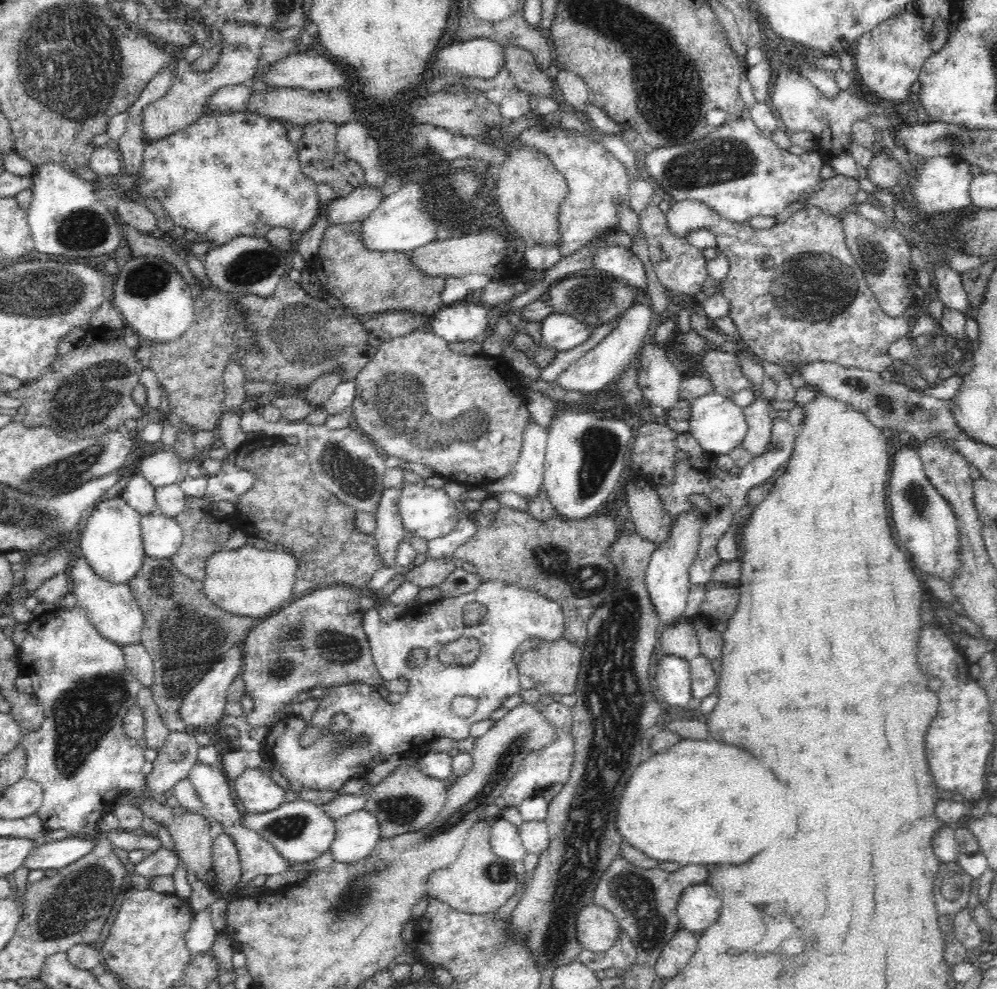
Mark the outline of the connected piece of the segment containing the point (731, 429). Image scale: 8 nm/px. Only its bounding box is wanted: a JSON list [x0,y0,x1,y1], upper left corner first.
[688,392,747,455]

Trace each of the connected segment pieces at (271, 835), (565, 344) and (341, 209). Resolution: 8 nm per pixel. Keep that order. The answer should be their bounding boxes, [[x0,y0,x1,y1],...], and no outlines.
[[244,799,335,864],[542,313,598,351],[320,185,382,224]]

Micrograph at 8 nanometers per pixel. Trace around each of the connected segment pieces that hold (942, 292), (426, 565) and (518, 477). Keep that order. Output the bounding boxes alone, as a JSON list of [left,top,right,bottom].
[[934,266,971,313],[405,556,458,589],[482,420,547,500]]

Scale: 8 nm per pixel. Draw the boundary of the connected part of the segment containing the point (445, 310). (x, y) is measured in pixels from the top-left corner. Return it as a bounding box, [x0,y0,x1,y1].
[430,300,489,343]

